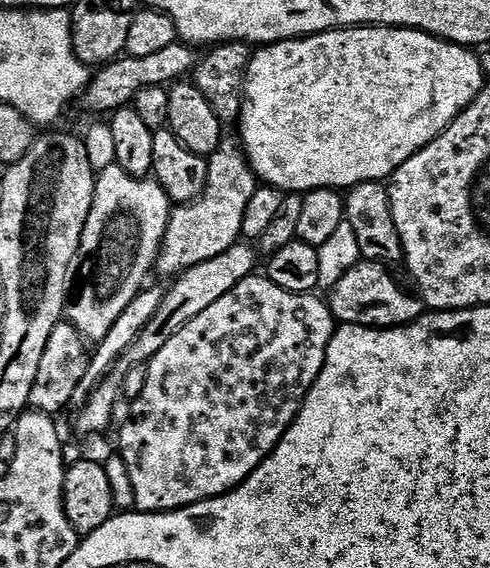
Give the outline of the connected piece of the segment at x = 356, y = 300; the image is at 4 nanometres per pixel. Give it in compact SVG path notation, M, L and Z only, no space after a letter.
M362 259L347 271L333 289L328 293L328 304L334 312L335 322L342 325L369 325L371 329L395 329L397 325L411 325L413 321L423 316L424 306L422 295L417 285L410 280L405 272L399 271L381 261L367 261Z

